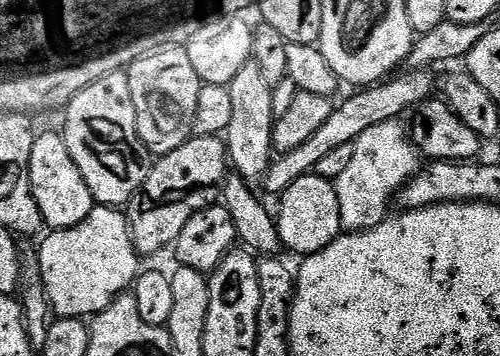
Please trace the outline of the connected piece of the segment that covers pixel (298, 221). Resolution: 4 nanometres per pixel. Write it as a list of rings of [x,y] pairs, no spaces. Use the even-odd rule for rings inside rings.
[[[317,174],[301,176],[281,193],[282,205],[276,208],[278,233],[282,247],[288,253],[295,252],[298,258],[305,258],[324,250],[333,240],[343,235],[340,222],[340,198],[336,198],[334,181],[320,178]]]

